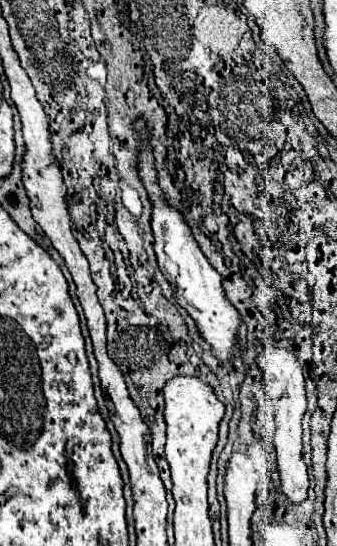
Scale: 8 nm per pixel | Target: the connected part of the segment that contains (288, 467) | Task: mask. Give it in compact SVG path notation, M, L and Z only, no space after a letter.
M266 349L256 357L258 367L264 373L264 395L270 399L276 413L276 433L274 445L278 453L278 473L282 483L282 493L294 505L308 497L308 471L302 459L302 417L306 413L306 393L304 393L304 373L296 355L288 349Z

